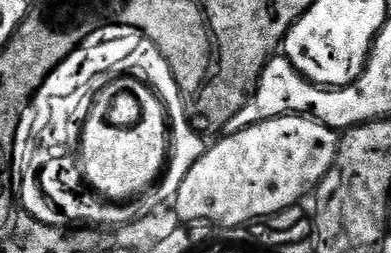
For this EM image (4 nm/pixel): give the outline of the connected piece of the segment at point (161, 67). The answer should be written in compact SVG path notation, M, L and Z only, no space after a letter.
M145 38L139 39L139 41L139 44L122 61L120 59L117 61L116 68L123 77L137 78L142 83L148 84L160 98L168 121L168 155L166 167L153 187L143 192L131 203L129 219L134 222L150 213L153 206L159 201L165 200L166 196L175 196L180 190L180 182L184 182L184 174L188 174L188 170L192 170L192 166L196 166L196 162L205 154L208 147L207 137L194 129L190 125L190 119L186 117L186 107L182 105L182 95L174 81L172 66L168 66L168 62L164 62L164 54L160 54L160 50L156 50L152 41Z

